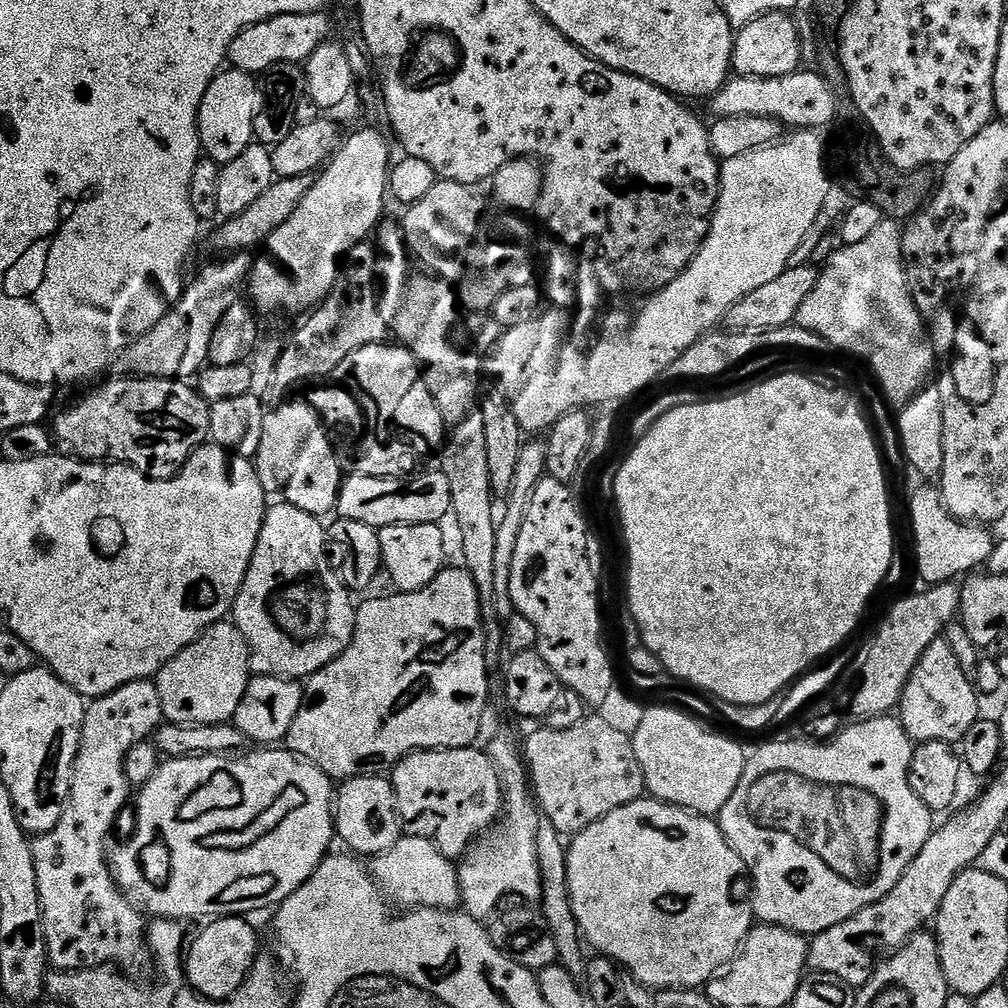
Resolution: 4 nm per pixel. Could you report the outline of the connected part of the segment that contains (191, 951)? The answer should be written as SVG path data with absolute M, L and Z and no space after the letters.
M223 916L211 919L194 938L185 951L184 972L187 985L208 1000L228 1000L244 984L256 963L258 934L241 916Z

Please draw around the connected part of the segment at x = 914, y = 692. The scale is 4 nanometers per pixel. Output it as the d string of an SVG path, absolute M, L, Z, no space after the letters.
M941 638L930 645L918 666L914 666L898 705L898 719L913 742L959 742L966 730L981 719L982 712L976 698L978 692L973 681L962 674L962 666L958 666L954 650L950 650L947 639Z

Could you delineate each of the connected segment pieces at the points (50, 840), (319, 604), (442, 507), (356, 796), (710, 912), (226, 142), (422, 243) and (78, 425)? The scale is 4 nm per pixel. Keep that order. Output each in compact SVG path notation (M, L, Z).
M152 680L130 682L126 686L114 690L108 696L95 697L95 699L87 705L84 713L84 729L80 735L80 753L76 755L76 764L72 768L72 795L68 797L68 807L65 808L62 818L58 822L58 826L54 826L54 830L41 832L32 840L34 870L38 874L38 894L40 895L40 905L42 906L42 914L44 915L44 937L48 943L48 962L53 969L62 972L83 972L86 968L115 966L120 970L129 970L128 968L140 968L144 963L149 963L150 953L146 939L146 923L144 924L144 920L146 921L145 913L120 891L119 886L116 884L116 879L112 877L112 869L109 861L106 859L106 848L104 852L104 839L111 834L112 827L115 826L116 819L120 816L120 811L122 811L127 804L129 807L130 804L130 796L128 800L130 785L124 773L126 754L130 754L130 750L134 746L145 743L145 741L155 733L156 729L160 727L163 720L164 711L162 710L162 698L158 698L158 690Z
M276 502L264 513L264 525L258 534L258 546L254 546L254 558L250 558L246 578L230 613L231 623L246 638L250 668L257 676L277 676L300 682L322 670L322 666L334 662L334 658L341 656L346 646L350 646L356 625L356 608L349 589L345 588L337 569L335 572L328 561L326 528L320 524L323 523L317 517L287 502Z
M425 471L411 478L389 478L387 476L349 475L340 486L340 496L336 500L339 519L366 522L374 529L395 524L440 524L443 516L452 511L450 482L443 471Z
M377 774L343 781L334 796L334 832L339 843L341 840L349 853L360 858L380 856L393 848L400 841L402 821L391 779Z
M641 798L630 802L626 806L618 806L618 810L610 810L610 814L606 814L606 818L598 818L598 822L594 822L590 826L586 826L586 830L575 833L571 837L572 845L567 845L567 859L568 859L568 884L570 906L573 908L574 918L577 920L577 926L580 930L581 937L587 940L587 943L597 949L595 950L599 955L606 956L610 960L616 961L621 969L627 970L627 973L633 977L639 984L644 984L645 987L653 990L667 990L670 988L686 988L689 990L699 989L701 986L707 985L708 981L713 976L717 975L721 970L727 969L728 965L736 959L736 953L740 951L740 947L744 944L744 939L748 937L748 933L754 927L754 913L750 903L750 873L748 865L742 862L742 858L730 846L730 842L722 834L719 823L713 817L701 816L699 812L690 812L686 808L680 808L676 804L665 804L663 800L655 798Z
M221 71L206 90L202 106L198 110L198 130L203 155L221 166L234 162L242 150L254 143L254 122L264 103L257 77L251 72Z
M437 179L423 198L407 205L405 212L408 213L402 219L404 243L407 244L409 253L429 273L439 276L441 280L459 281L462 275L462 253L477 239L480 200L476 197L476 192L473 185Z
M120 379L124 380L106 381L101 388L70 405L60 417L55 417L56 425L50 428L55 447L63 455L75 456L78 460L129 464L152 480L168 480L197 450L205 447L209 439L210 405L193 385L191 388L191 383L183 380Z

